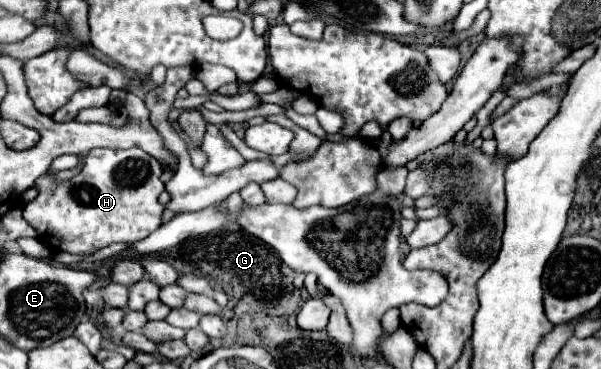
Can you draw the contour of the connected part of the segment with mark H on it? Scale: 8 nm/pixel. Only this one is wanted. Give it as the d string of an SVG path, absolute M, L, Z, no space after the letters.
M95 148L87 154L87 162L81 174L77 174L75 178L55 180L53 174L37 178L35 182L37 196L23 208L23 218L39 232L39 238L45 244L69 254L97 252L113 242L137 242L161 226L161 214L165 210L165 206L161 206L157 200L159 194L165 190L165 184L161 182L161 172L163 172L161 162L139 148L131 150Z

